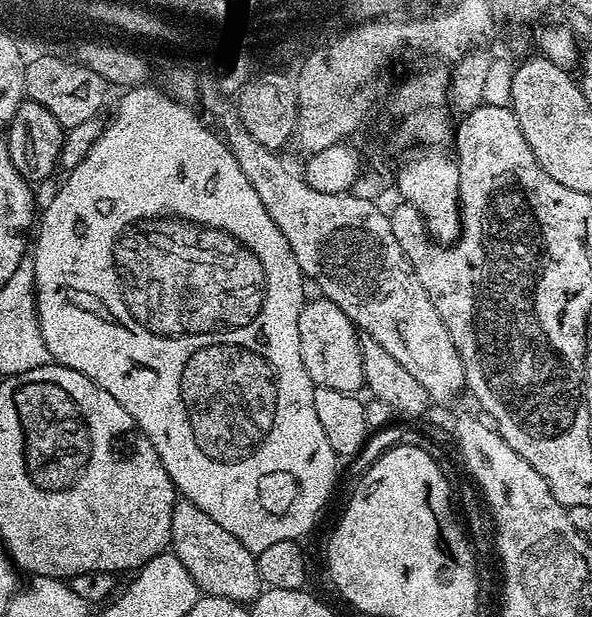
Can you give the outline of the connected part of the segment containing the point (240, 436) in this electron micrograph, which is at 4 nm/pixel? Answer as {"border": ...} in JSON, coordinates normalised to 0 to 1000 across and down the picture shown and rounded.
{"border":[[[255,135],[216,143],[209,149],[215,152],[203,160],[201,172],[196,173],[194,185],[188,190],[188,198],[182,194],[176,201],[174,216],[157,232],[150,251],[144,251],[144,258],[137,258],[137,264],[130,264],[130,271],[117,276],[108,285],[113,288],[108,290],[106,301],[84,314],[88,329],[83,331],[79,339],[71,340],[63,358],[63,376],[56,384],[56,408],[61,413],[59,472],[63,486],[59,511],[61,517],[66,519],[69,545],[76,553],[76,562],[81,564],[84,583],[117,595],[123,601],[137,601],[137,608],[157,614],[157,621],[164,621],[164,627],[184,634],[184,640],[191,640],[191,647],[198,647],[198,653],[204,653],[204,660],[211,660],[211,666],[218,666],[218,673],[228,682],[228,690],[247,705],[252,718],[258,718],[279,763],[285,763],[285,776],[306,801],[307,810],[323,812],[333,822],[340,822],[340,828],[346,828],[346,835],[353,835],[353,841],[367,841],[367,848],[373,848],[373,854],[380,854],[380,861],[387,861],[387,867],[399,870],[417,891],[436,900],[441,893],[448,893],[448,887],[454,887],[461,880],[512,874],[512,869],[530,854],[539,830],[551,822],[552,810],[557,809],[559,797],[566,793],[569,742],[563,724],[556,724],[556,710],[549,707],[549,697],[544,695],[542,686],[535,681],[535,665],[529,661],[529,634],[534,624],[522,614],[522,601],[515,601],[515,587],[508,582],[505,519],[515,493],[510,481],[510,452],[514,447],[512,441],[502,433],[502,420],[495,413],[481,381],[475,381],[468,361],[461,361],[461,355],[454,352],[454,342],[448,342],[448,329],[441,329],[434,310],[427,310],[427,297],[421,297],[421,290],[414,290],[414,277],[407,277],[407,264],[394,251],[394,245],[385,238],[382,227],[361,207],[358,207],[360,211],[350,209],[348,199],[340,191],[329,190],[323,173],[318,173],[311,165],[297,164],[287,151],[274,143],[269,144],[260,144]]]}

